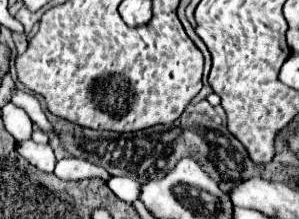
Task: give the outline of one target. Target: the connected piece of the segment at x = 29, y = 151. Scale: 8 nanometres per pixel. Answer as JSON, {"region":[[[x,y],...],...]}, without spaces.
{"region":[[[24,141],[18,143],[18,153],[22,157],[26,157],[34,167],[52,173],[56,164],[56,157],[54,151],[49,144],[34,143],[34,141]]]}

